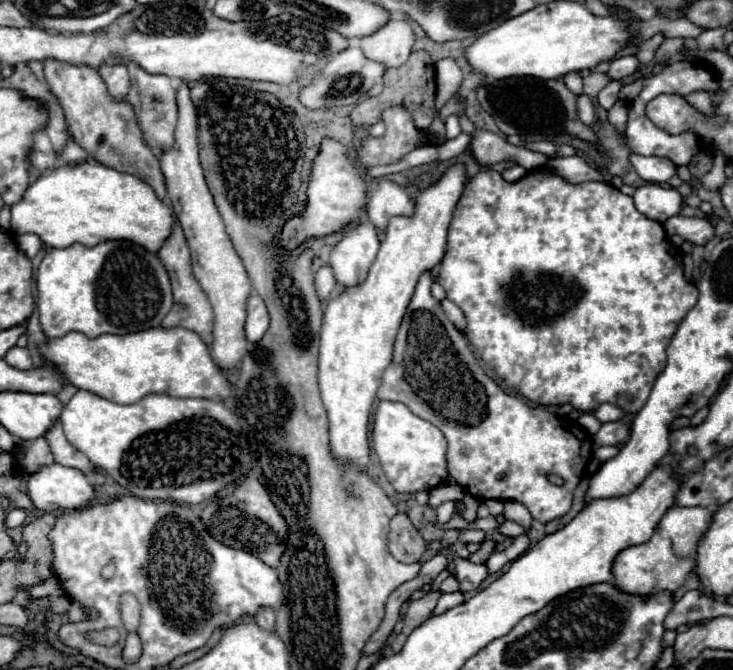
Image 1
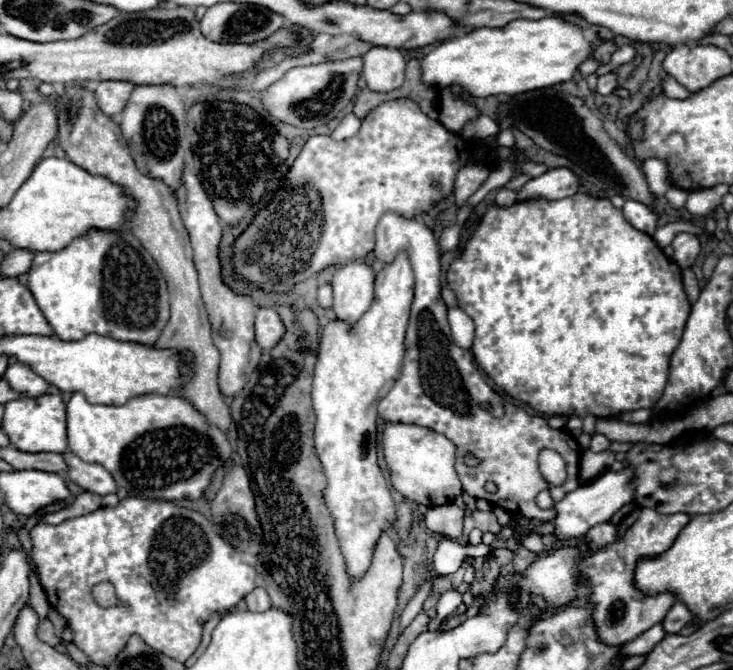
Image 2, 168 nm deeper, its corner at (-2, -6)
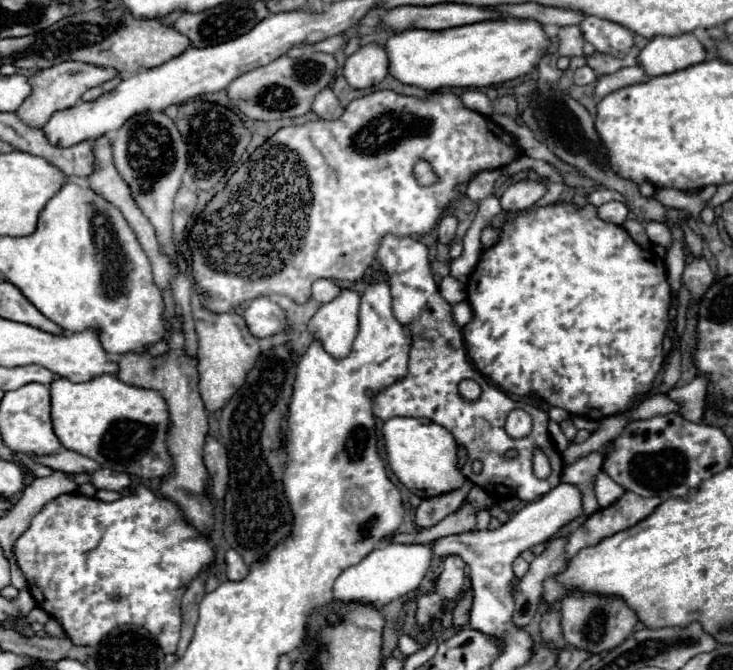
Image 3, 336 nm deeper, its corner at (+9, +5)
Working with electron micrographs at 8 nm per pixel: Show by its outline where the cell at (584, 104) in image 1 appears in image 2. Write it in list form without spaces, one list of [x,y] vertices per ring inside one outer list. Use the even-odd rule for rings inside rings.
[[[648,159],[648,161],[642,163],[642,171],[644,171],[646,179],[648,179],[652,195],[664,197],[664,193],[672,187],[672,181],[670,181],[666,165],[660,159]]]

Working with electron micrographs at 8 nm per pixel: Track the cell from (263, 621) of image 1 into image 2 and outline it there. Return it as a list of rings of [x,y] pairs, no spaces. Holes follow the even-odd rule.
[[[256,587],[254,591],[250,591],[250,593],[244,597],[244,601],[246,601],[246,607],[248,607],[250,611],[266,611],[266,609],[272,607],[272,603],[270,603],[268,593],[264,591],[264,587]]]

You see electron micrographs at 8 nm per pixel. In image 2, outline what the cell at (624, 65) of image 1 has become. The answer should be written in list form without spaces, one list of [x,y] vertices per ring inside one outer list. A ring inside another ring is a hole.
[[[614,73],[600,75],[600,77],[598,77],[596,93],[600,93],[600,95],[610,95],[610,93],[616,89],[616,85],[618,85],[618,81],[616,81],[616,75],[614,75]]]

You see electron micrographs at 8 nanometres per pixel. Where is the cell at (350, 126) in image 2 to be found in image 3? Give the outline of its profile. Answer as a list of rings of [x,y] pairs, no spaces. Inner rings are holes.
[[[325,88],[325,92],[317,94],[317,100],[313,102],[313,112],[321,120],[337,120],[345,112],[345,108],[339,104],[337,96],[333,94],[333,90]]]

